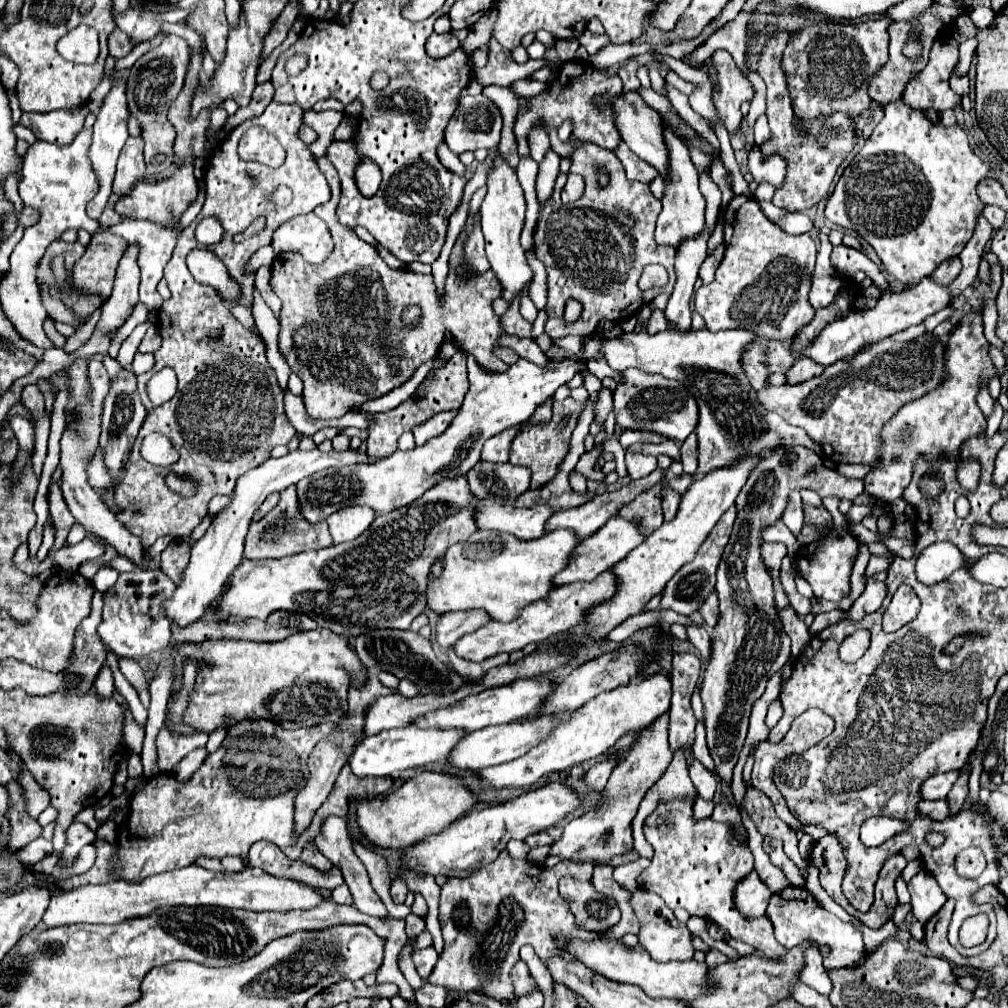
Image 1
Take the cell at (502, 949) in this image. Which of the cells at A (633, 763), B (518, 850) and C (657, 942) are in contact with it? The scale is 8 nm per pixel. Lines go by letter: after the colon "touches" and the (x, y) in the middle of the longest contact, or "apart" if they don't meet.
A: touches (585, 861)
B: touches (514, 857)
C: touches (634, 913)

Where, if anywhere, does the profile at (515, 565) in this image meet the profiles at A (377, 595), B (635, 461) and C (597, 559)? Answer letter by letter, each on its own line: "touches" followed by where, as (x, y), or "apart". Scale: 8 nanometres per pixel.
A: touches (458, 543)
B: apart
C: touches (567, 564)

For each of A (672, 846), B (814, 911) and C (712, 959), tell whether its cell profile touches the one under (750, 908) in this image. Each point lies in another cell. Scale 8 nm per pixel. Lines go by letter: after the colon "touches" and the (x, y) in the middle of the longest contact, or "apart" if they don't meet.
A: touches (736, 907)
B: touches (767, 904)
C: apart

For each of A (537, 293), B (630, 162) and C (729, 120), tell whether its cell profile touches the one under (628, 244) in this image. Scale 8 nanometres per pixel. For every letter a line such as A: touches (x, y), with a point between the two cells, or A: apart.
A: touches (545, 271)
B: touches (625, 172)
C: apart

